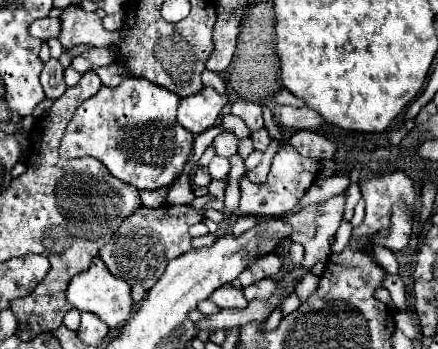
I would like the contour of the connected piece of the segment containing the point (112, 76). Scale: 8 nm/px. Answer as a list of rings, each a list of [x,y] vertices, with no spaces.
[[[118,62],[110,64],[108,68],[98,68],[96,74],[100,76],[100,80],[102,80],[104,86],[118,86],[118,84],[128,76],[128,72],[126,72],[126,70],[122,68],[122,64],[118,64]]]

